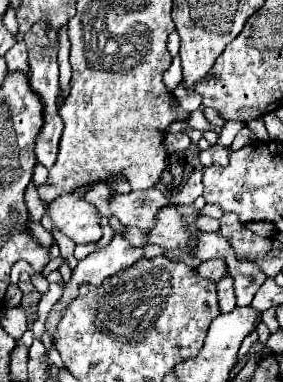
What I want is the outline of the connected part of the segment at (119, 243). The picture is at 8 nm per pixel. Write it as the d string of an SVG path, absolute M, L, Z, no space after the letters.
M115 235L113 241L105 249L93 251L83 261L79 261L79 265L75 267L71 279L64 284L60 303L52 308L45 323L45 327L49 330L53 346L55 346L54 341L58 322L69 302L73 301L73 297L77 297L79 285L85 283L85 281L99 285L111 273L117 273L117 271L133 265L139 259L143 259L143 249L133 247L123 235Z

